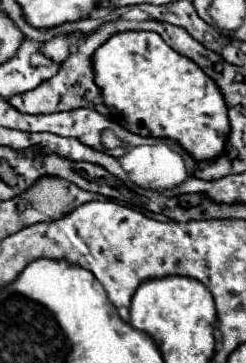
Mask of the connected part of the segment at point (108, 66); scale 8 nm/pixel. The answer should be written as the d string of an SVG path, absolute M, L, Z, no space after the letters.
M126 31L112 35L92 57L96 85L102 89L104 105L110 109L110 117L124 125L130 133L142 137L172 139L182 149L196 157L196 161L216 161L224 153L228 141L228 109L218 85L188 57L170 49L158 33L150 31Z

